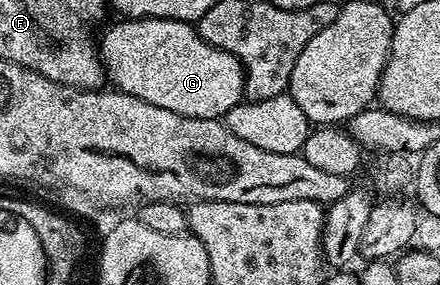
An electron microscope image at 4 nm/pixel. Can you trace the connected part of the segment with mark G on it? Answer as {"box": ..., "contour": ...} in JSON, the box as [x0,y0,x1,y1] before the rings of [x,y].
{"box":[101,18,245,120],"contour":[[[123,18],[101,36],[101,59],[106,72],[116,89],[128,92],[153,106],[173,110],[185,118],[217,120],[226,117],[233,106],[241,103],[245,96],[243,63],[233,54],[213,46],[197,31],[194,23],[186,20],[152,20],[150,18]]]}

